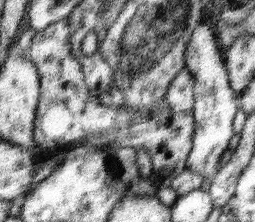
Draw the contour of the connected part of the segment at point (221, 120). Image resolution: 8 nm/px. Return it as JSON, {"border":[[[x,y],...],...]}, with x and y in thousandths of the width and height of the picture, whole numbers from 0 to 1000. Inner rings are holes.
{"border":[[[784,99],[745,167],[745,189],[722,239],[725,306],[745,320],[761,356],[761,473],[749,495],[761,509],[761,608],[753,671],[729,721],[729,766],[827,811],[867,761],[890,671],[906,653],[902,626],[918,626],[910,545],[933,509],[925,437],[910,419],[906,356],[894,356],[894,320],[878,311],[871,266],[871,212],[847,203],[847,167],[831,104]]]}

